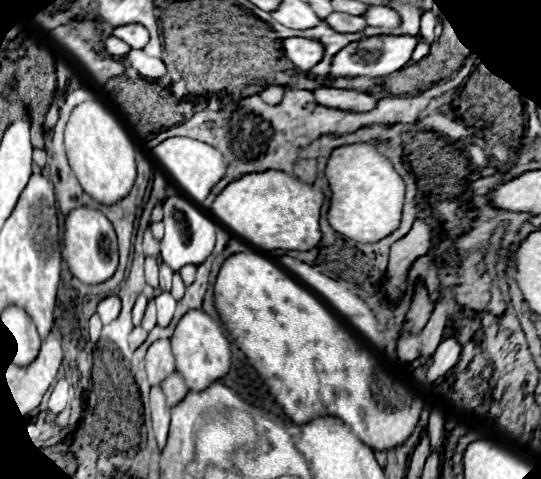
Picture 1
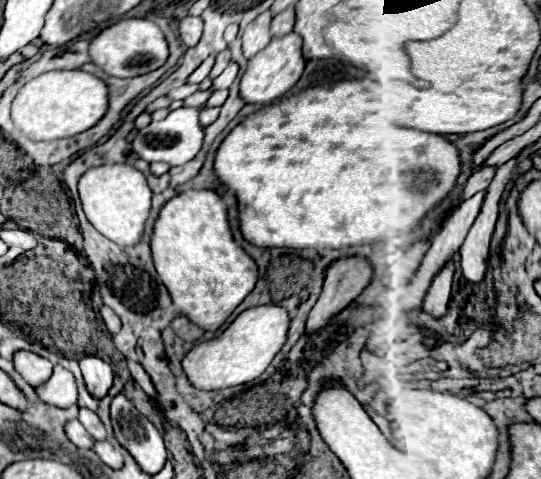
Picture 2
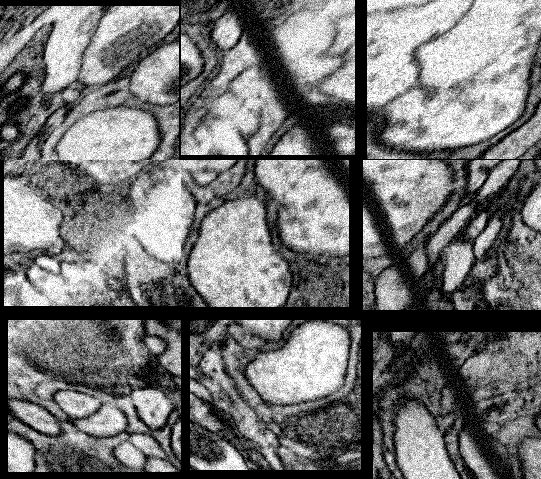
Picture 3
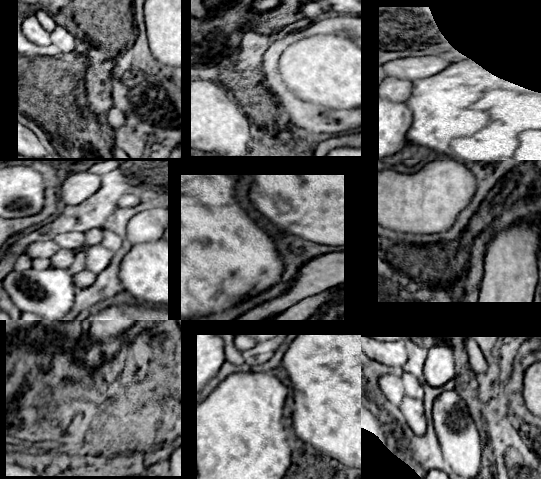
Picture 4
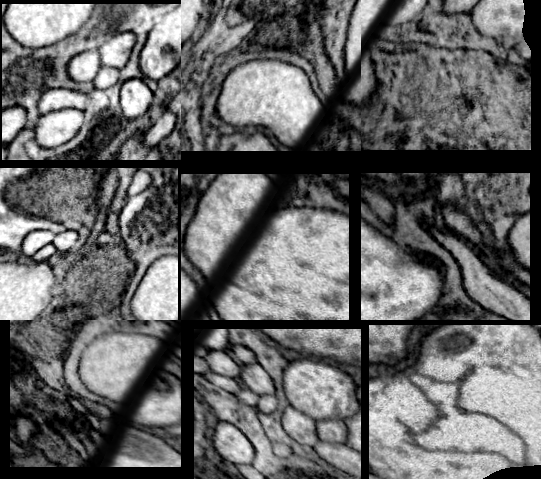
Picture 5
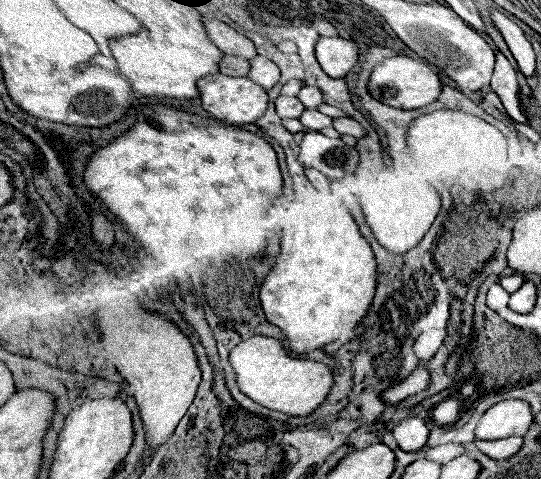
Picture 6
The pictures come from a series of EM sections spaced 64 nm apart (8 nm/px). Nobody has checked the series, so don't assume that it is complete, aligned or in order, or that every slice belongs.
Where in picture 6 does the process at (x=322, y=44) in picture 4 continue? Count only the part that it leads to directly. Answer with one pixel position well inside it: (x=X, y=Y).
(x=450, y=141)

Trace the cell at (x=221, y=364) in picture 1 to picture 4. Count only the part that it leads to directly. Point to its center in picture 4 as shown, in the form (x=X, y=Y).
(x=150, y=273)

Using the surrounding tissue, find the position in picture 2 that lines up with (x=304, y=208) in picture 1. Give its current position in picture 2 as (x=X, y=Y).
(x=220, y=303)

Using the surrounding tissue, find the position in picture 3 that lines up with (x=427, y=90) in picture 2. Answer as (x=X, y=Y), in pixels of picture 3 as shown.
(x=437, y=97)

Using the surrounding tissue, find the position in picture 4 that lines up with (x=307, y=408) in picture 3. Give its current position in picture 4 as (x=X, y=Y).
(x=409, y=237)

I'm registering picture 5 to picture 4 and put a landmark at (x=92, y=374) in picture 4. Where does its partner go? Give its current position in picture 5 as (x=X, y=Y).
(x=447, y=124)

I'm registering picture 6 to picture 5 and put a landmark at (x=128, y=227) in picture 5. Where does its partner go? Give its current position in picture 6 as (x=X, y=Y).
(x=433, y=299)

